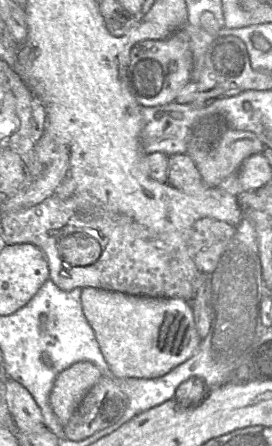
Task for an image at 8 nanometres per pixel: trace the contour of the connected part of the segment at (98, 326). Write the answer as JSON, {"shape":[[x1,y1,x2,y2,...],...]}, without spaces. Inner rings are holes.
{"shape":[[86,287,81,292,82,310,115,378,153,379,169,373,193,356,201,345,191,303,178,298,136,296]]}

